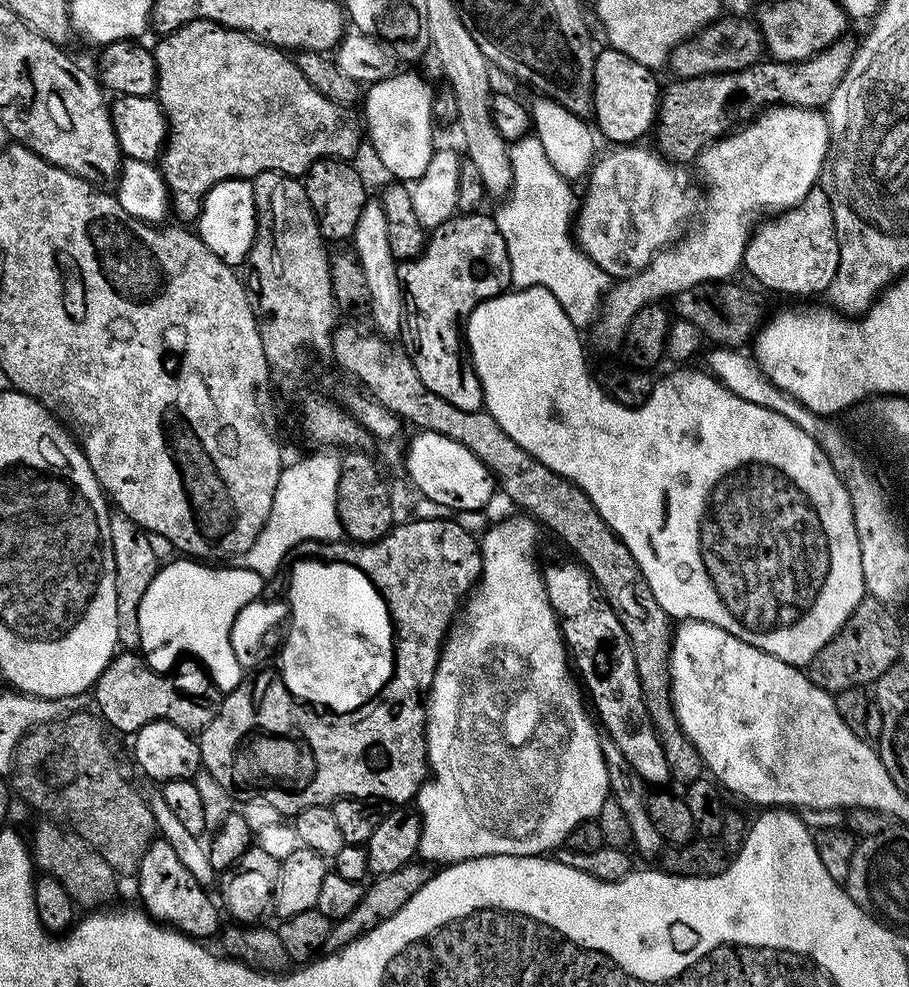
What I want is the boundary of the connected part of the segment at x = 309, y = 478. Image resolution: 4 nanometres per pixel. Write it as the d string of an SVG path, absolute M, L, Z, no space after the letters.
M312 456L309 460L300 460L281 471L278 486L274 494L274 506L270 510L270 518L266 526L258 534L254 546L246 550L242 557L243 567L254 570L254 574L271 578L280 568L280 563L291 553L293 548L304 544L307 540L339 540L342 536L338 510L336 509L336 487L340 477L340 461L332 456Z

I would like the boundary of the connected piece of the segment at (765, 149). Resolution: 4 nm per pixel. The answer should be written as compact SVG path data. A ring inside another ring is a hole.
M789 104L765 108L755 120L747 121L727 136L721 136L719 140L708 143L698 157L700 176L708 187L708 201L705 204L703 201L702 208L703 212L705 208L705 212L704 217L703 212L699 217L700 225L692 233L689 231L671 246L657 252L654 259L641 272L635 276L617 279L609 287L604 294L604 303L590 328L593 342L604 352L610 351L611 348L619 349L624 342L624 332L630 326L630 318L638 314L643 304L663 301L663 296L675 298L682 290L690 290L690 286L735 277L735 272L741 271L744 262L744 251L748 245L750 230L757 227L758 221L765 214L779 214L786 208L793 208L799 200L806 198L811 188L817 187L830 156L831 143L830 120L823 111L814 108L795 108Z

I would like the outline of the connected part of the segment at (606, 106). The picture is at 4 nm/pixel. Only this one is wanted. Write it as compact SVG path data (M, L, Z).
M614 47L601 48L596 52L594 82L592 83L592 116L599 135L613 140L616 146L632 146L644 135L653 131L656 109L662 95L661 85L656 85L653 69L642 66Z

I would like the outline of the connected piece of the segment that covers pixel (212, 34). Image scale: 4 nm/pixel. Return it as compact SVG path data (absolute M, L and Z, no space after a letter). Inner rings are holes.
M195 20L189 24L183 24L178 30L161 35L159 39L160 41L154 44L156 58L156 91L154 95L160 101L164 117L168 120L168 143L164 145L164 150L160 154L158 167L164 176L165 186L168 188L171 211L174 216L176 212L177 218L180 219L177 221L195 222L199 220L204 196L215 184L223 180L254 178L259 172L281 172L284 176L300 178L314 162L329 158L351 161L352 155L359 150L362 128L358 120L358 125L356 125L355 118L348 113L351 111L345 105L330 102L330 98L326 98L326 94L314 90L314 86L310 86L310 82L306 82L306 74L302 74L302 70L298 70L295 59L287 51L274 48L271 44L266 44L264 41L256 39L255 36L248 35L247 32L239 32L209 20Z

